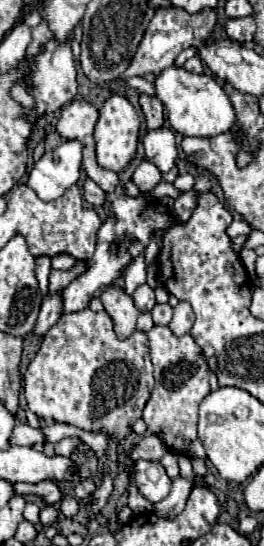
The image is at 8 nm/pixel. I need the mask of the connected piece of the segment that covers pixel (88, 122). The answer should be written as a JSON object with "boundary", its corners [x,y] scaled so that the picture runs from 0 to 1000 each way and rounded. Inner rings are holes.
{"boundary":[[[273,185],[258,189],[212,225],[212,240],[235,255],[295,255],[318,258],[356,244],[356,229],[371,222],[371,200],[348,196],[341,189],[295,189]]]}

